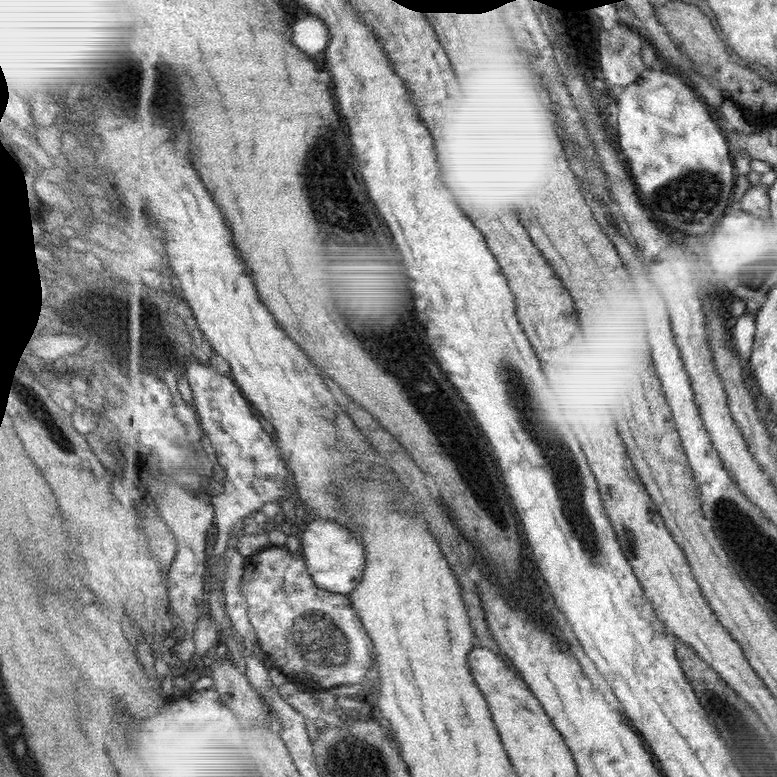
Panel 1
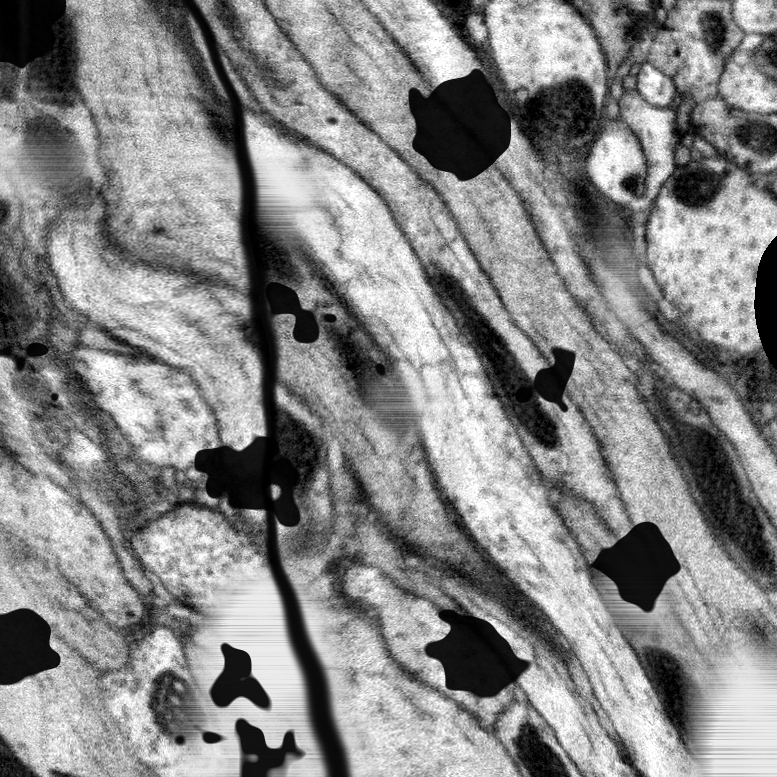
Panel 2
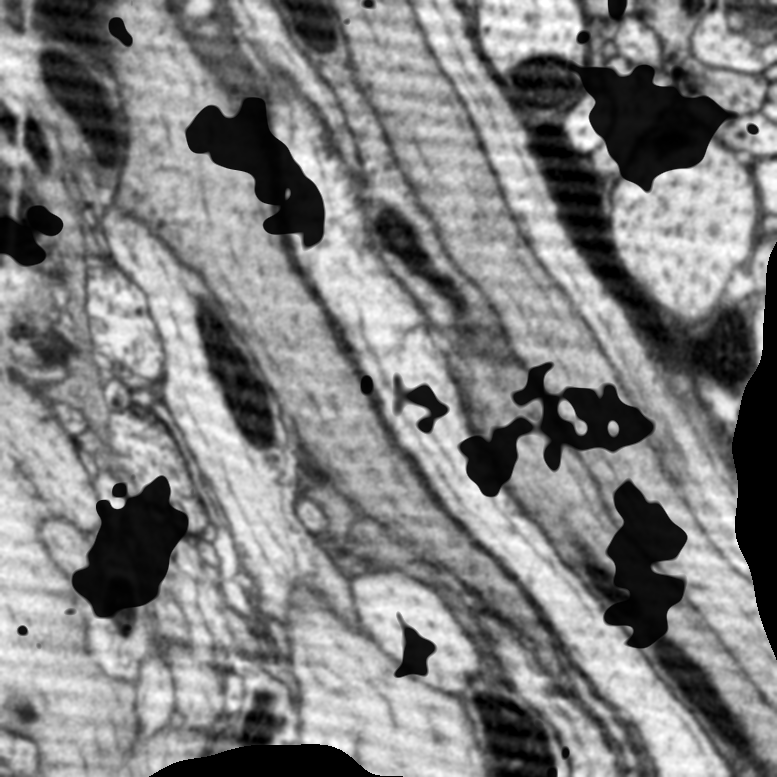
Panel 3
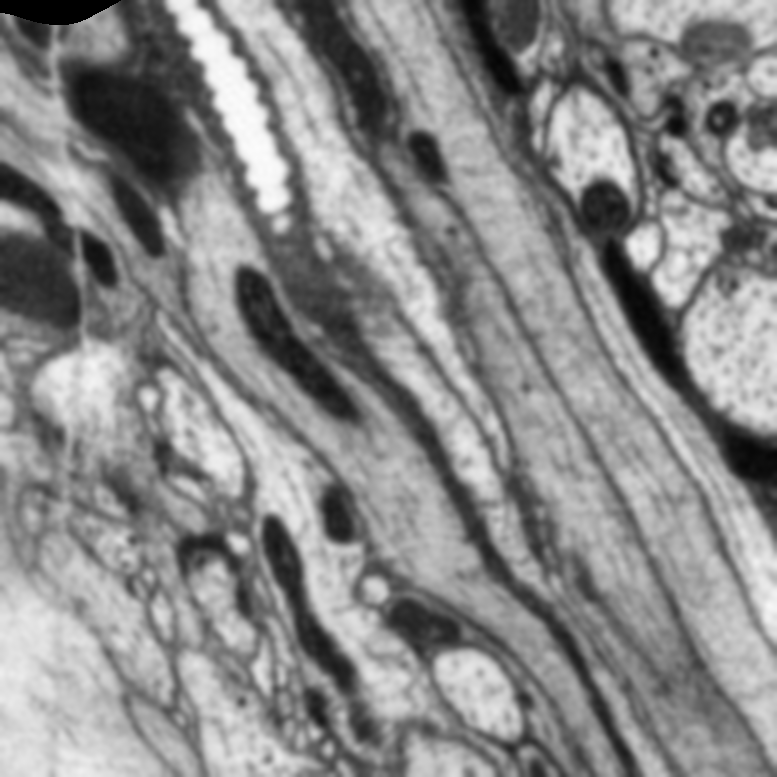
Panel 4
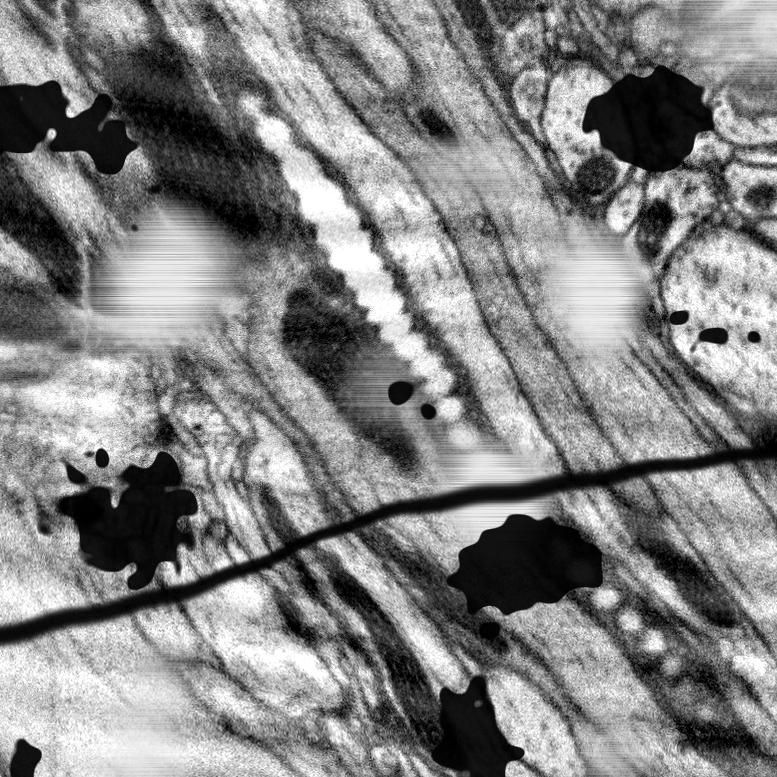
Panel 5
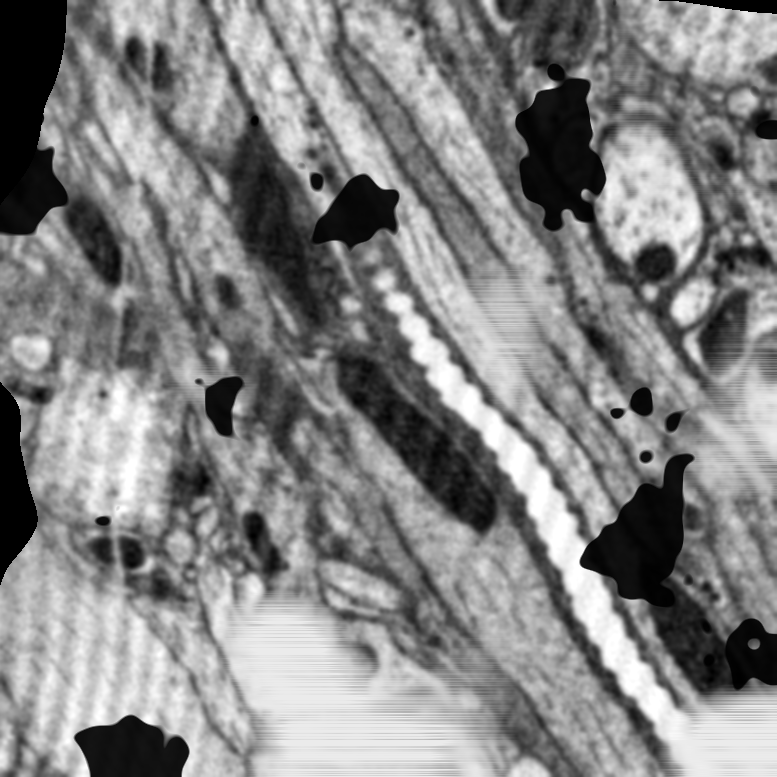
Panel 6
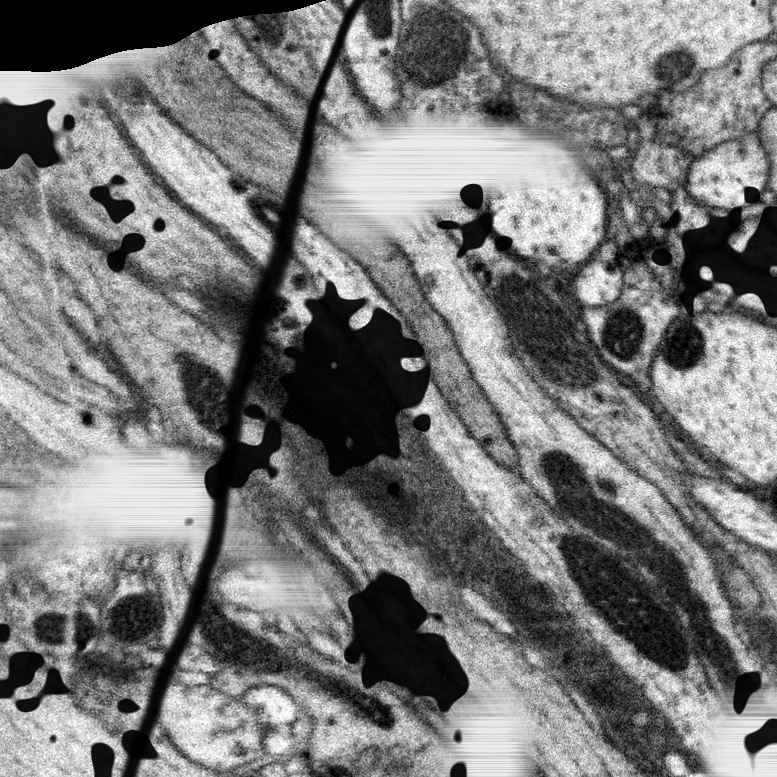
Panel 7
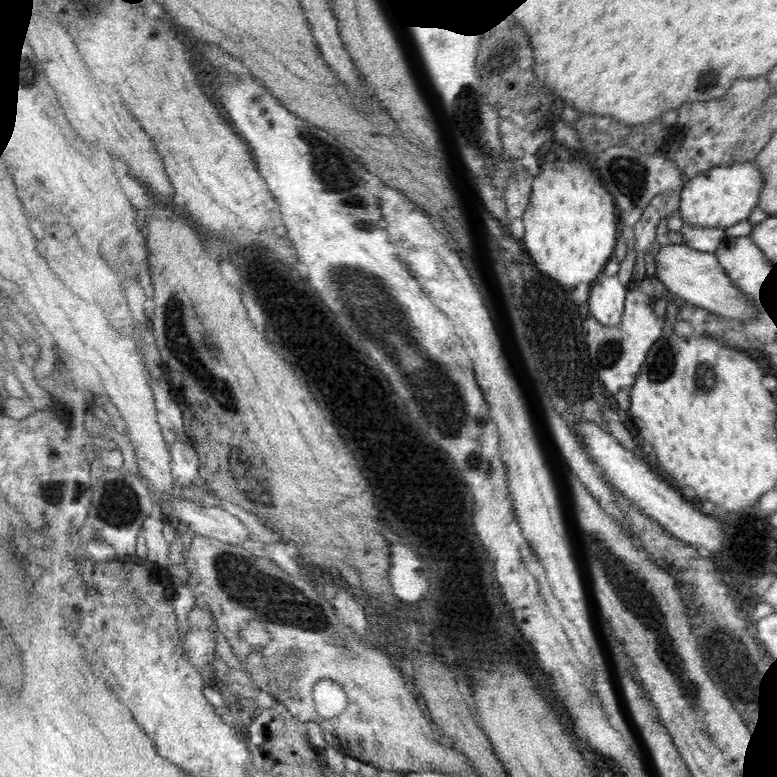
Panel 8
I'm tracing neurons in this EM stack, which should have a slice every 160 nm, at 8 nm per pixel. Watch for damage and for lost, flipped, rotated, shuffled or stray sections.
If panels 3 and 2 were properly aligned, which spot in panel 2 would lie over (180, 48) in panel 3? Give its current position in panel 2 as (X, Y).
(175, 110)

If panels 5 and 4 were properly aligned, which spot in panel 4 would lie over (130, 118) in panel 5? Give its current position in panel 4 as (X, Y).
(124, 141)

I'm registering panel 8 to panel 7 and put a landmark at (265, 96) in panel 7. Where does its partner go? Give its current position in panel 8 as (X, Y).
(359, 39)

